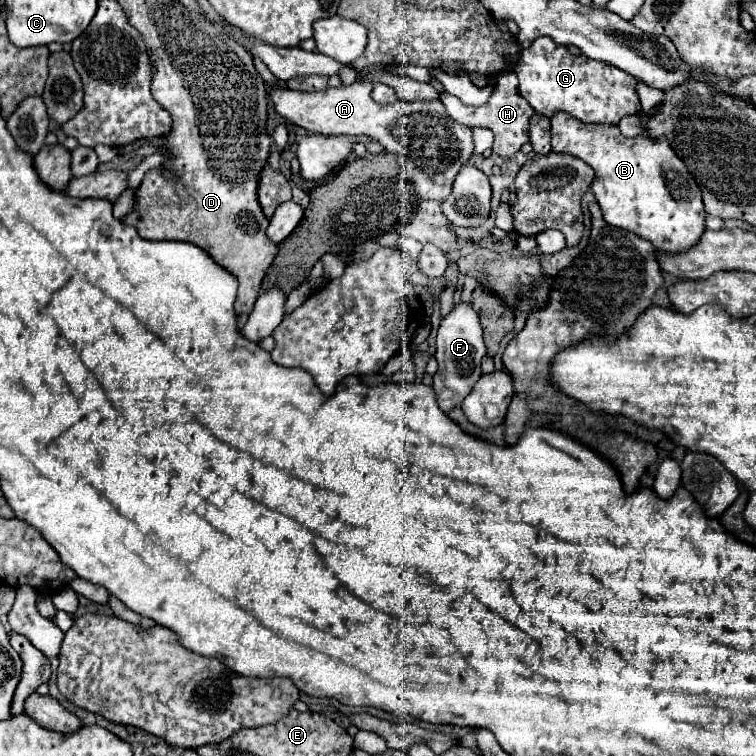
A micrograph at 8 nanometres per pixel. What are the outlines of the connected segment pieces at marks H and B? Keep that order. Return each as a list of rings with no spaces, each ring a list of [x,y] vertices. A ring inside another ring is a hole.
[[[508,72],[508,74],[500,74],[496,86],[494,86],[494,92],[492,96],[488,98],[486,104],[474,108],[474,106],[466,106],[462,104],[456,96],[450,96],[450,94],[444,94],[444,106],[450,114],[450,118],[454,118],[456,122],[460,124],[466,124],[470,128],[474,126],[486,126],[494,132],[494,146],[492,150],[500,156],[514,156],[522,144],[528,142],[528,122],[534,114],[532,106],[528,106],[528,102],[518,94],[516,90],[516,74],[514,72]]]
[[[554,114],[552,122],[552,150],[560,154],[570,154],[584,160],[594,170],[594,180],[590,184],[594,198],[602,210],[604,220],[610,226],[624,228],[652,242],[654,248],[664,252],[680,252],[692,248],[700,234],[704,232],[706,210],[702,206],[700,188],[694,176],[688,172],[686,164],[676,158],[670,142],[666,138],[650,138],[648,134],[640,134],[634,138],[626,138],[620,134],[616,126],[600,126],[600,124],[584,124],[576,122],[570,114]]]

